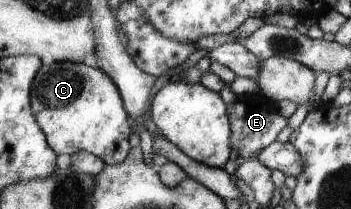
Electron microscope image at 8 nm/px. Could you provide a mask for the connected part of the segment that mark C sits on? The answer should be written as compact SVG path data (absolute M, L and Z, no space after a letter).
M53 62L43 65L36 73L31 89L35 118L56 154L72 155L86 150L106 165L126 160L131 152L128 144L130 114L122 99L119 87L106 72L84 63Z

